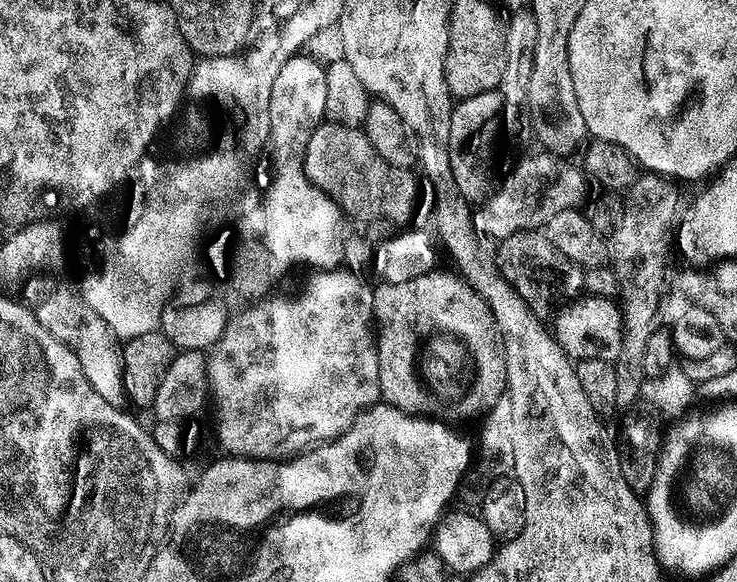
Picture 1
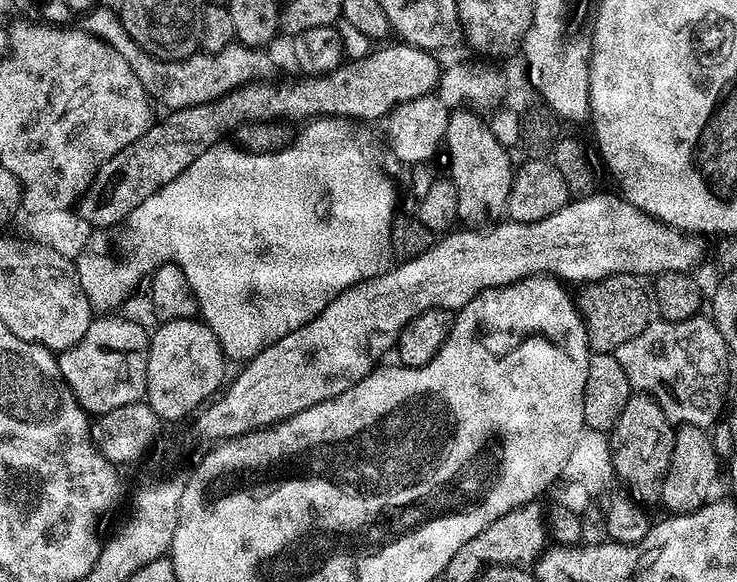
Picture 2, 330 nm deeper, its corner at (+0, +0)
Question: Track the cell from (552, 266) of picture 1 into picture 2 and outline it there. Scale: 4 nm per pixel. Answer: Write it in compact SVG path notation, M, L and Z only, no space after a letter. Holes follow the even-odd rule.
M618 274L605 280L593 280L585 283L580 296L575 297L576 307L584 322L588 335L588 347L592 352L615 353L622 342L630 342L642 330L646 330L648 321L653 319L654 307L649 289L644 289L645 281L638 276Z

